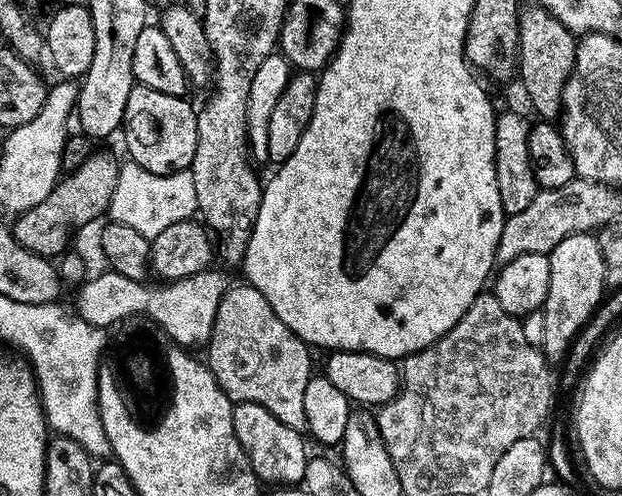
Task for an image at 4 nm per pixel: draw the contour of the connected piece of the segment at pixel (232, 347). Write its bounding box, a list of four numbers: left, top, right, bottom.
[207,284,314,431]

